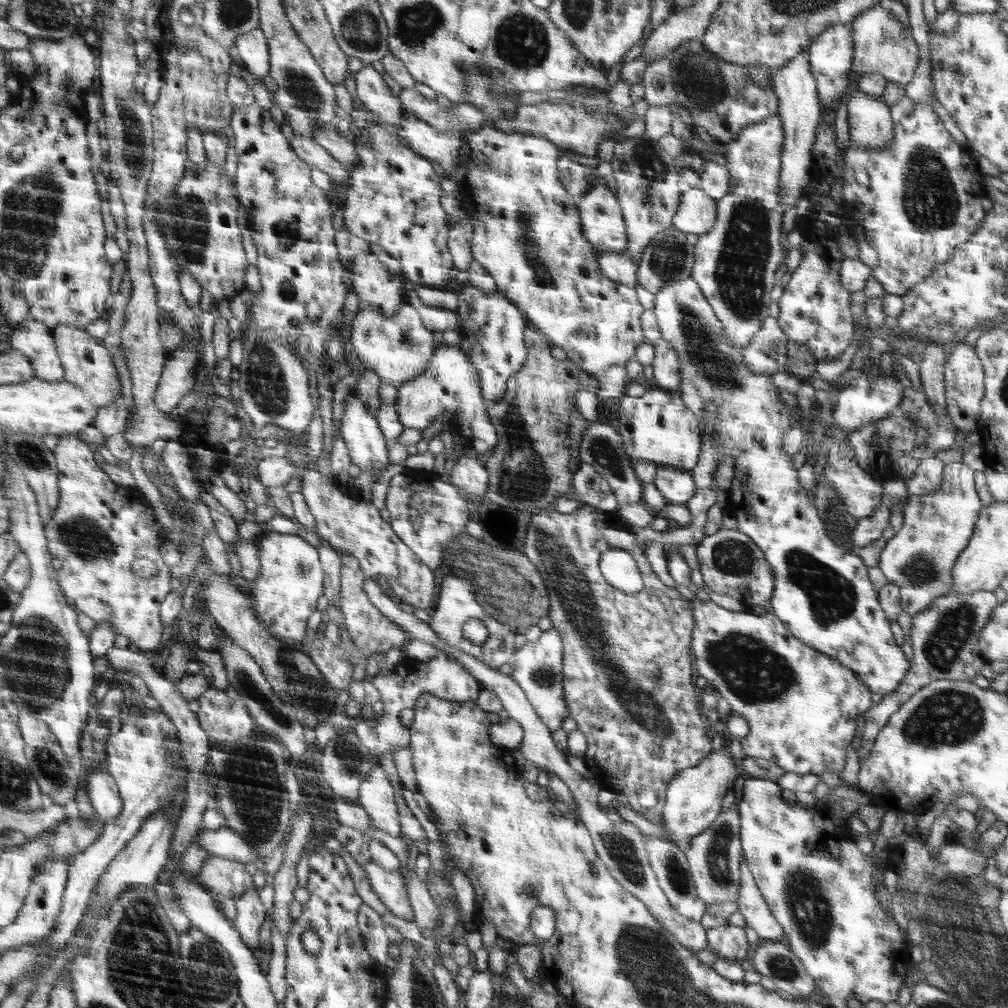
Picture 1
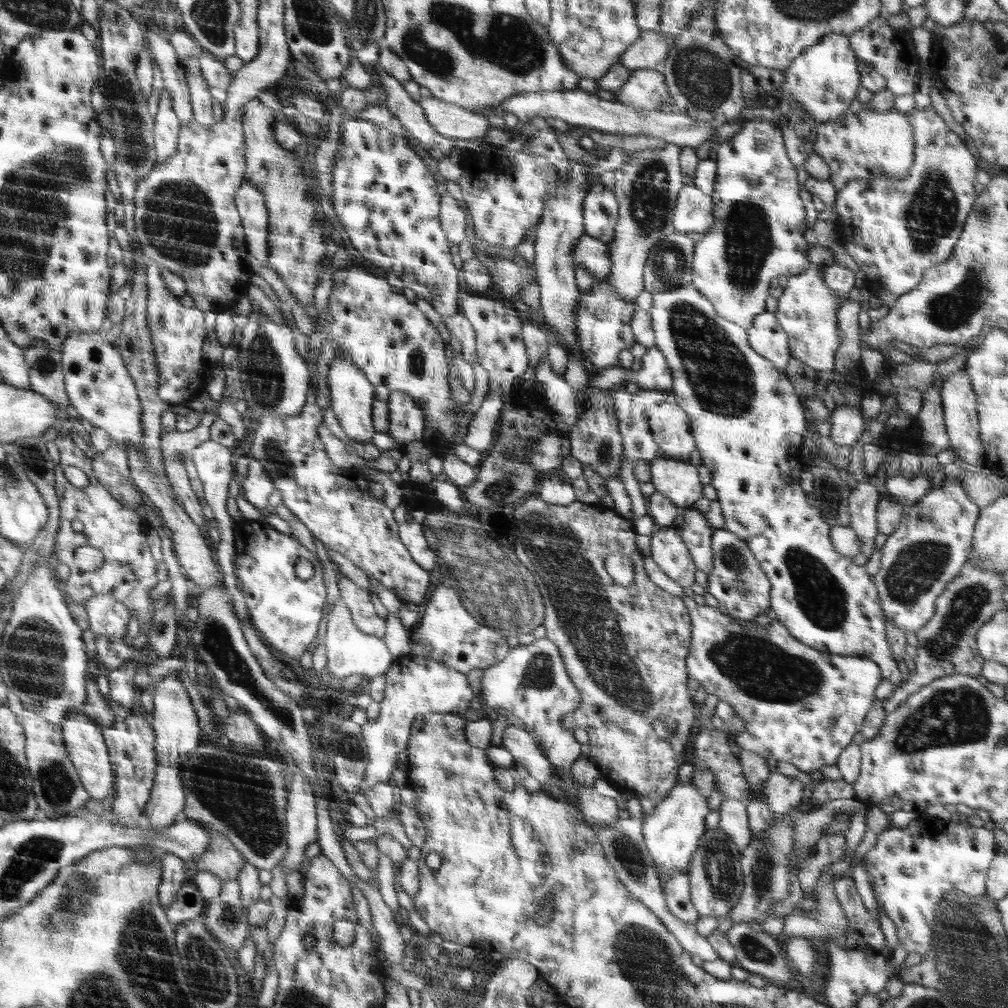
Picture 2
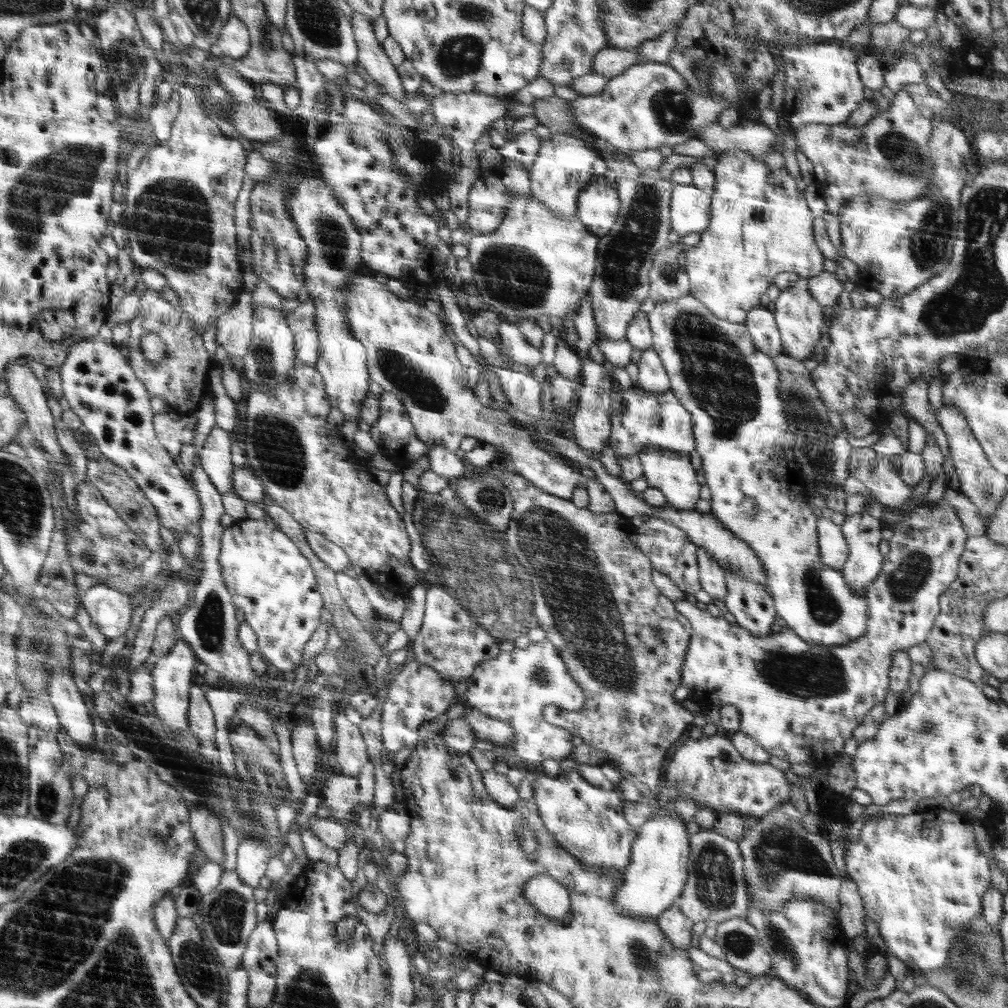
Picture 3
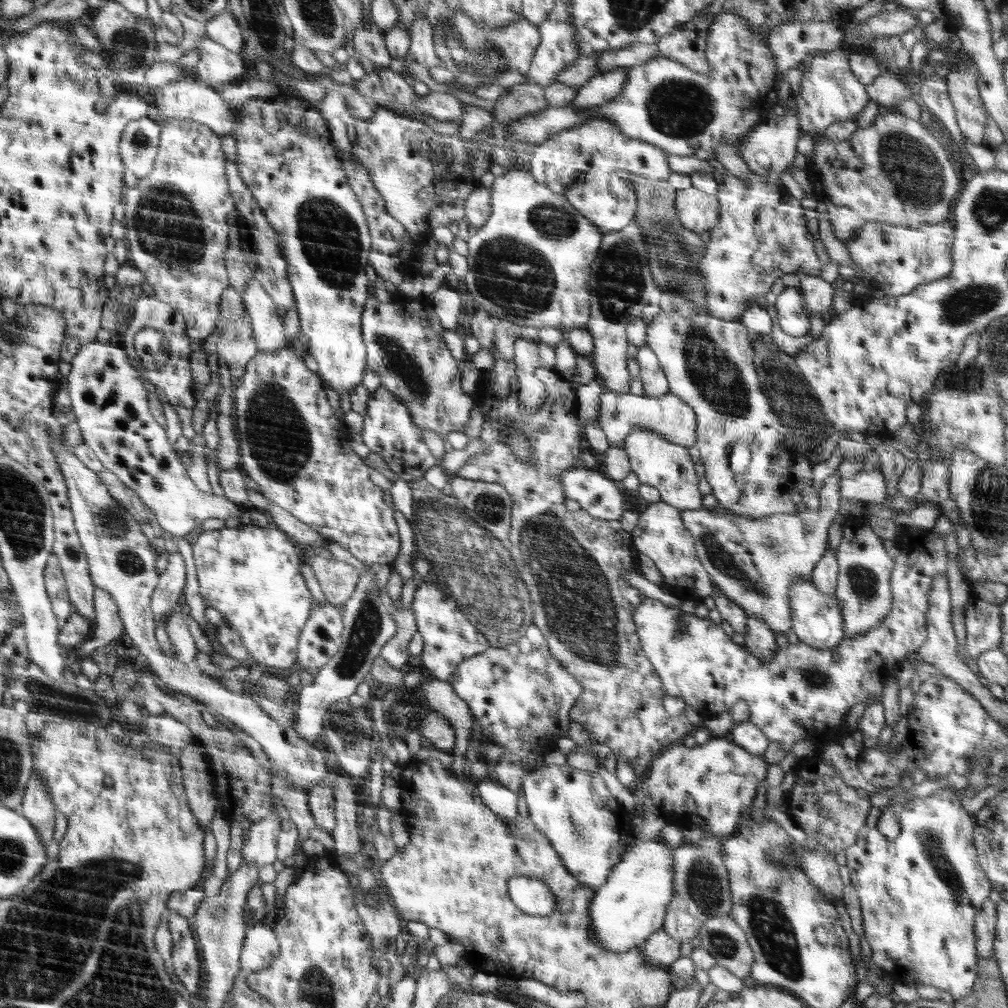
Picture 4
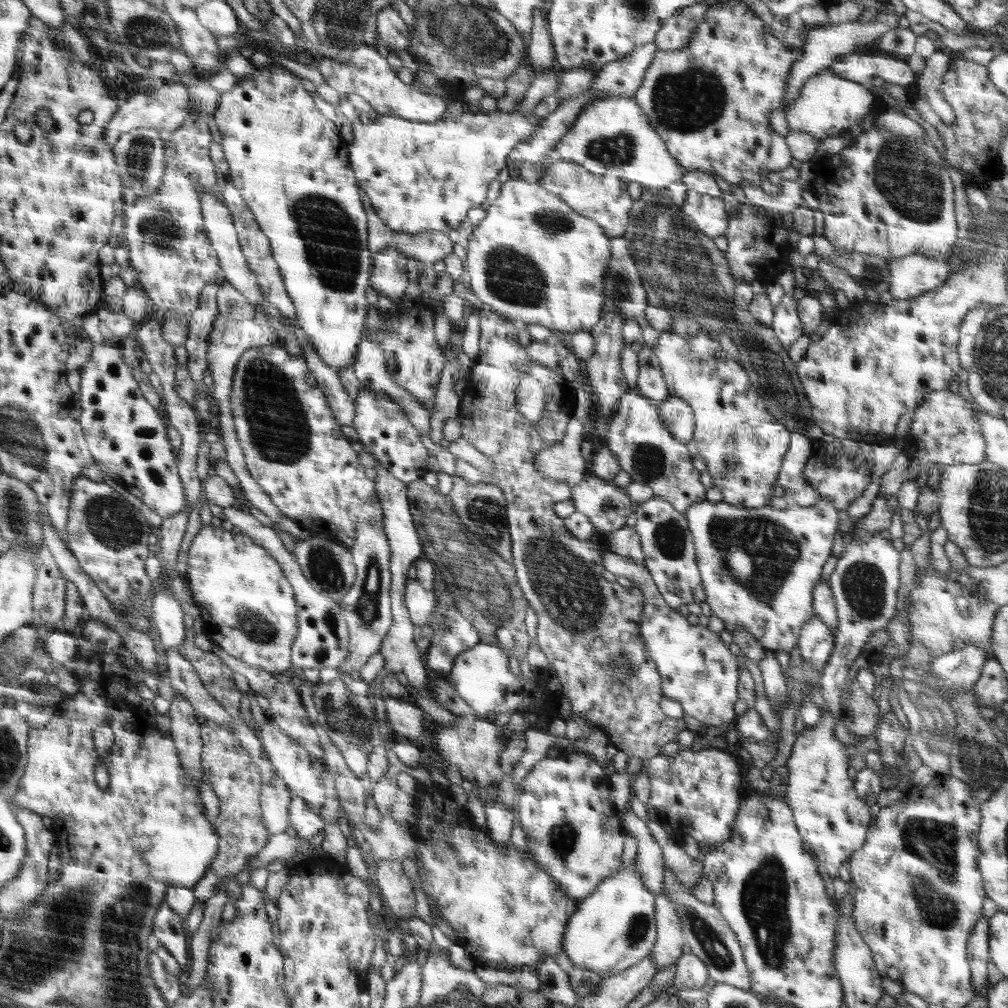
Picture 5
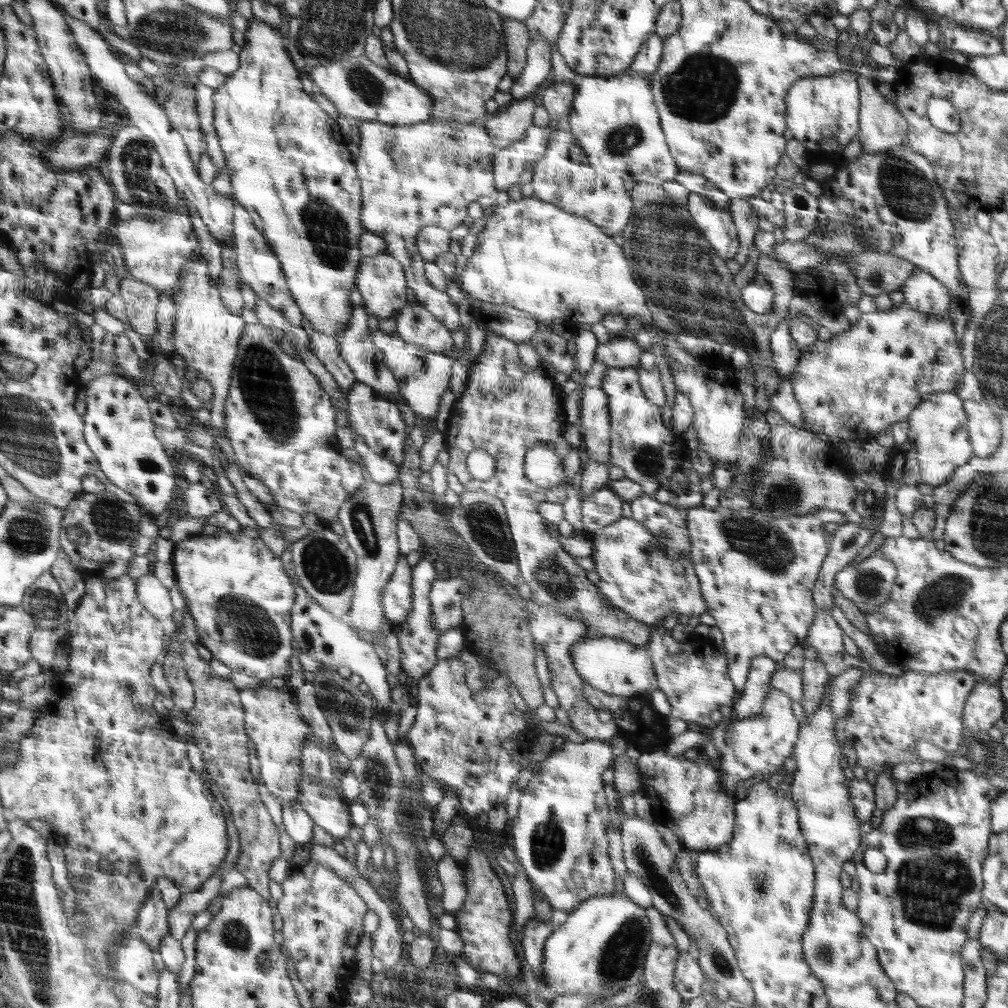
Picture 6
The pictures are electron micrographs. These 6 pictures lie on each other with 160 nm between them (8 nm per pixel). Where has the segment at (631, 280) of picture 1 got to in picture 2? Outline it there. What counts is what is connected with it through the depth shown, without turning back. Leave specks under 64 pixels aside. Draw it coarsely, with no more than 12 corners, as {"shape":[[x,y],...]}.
{"shape":[[584,233],[571,257],[594,283],[608,278],[607,243]]}

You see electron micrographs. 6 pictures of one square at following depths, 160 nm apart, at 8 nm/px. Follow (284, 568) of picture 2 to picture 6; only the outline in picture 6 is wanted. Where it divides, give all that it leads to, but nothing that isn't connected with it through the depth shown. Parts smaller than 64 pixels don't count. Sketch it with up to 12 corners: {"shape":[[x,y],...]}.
{"shape":[[203,533],[171,563],[198,643],[284,678],[296,593],[262,538]]}

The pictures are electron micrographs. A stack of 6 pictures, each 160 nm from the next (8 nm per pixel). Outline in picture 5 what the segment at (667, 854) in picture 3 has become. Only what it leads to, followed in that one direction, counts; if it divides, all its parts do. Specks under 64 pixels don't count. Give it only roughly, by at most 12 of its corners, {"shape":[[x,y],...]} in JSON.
{"shape":[[635,863],[578,902],[565,956],[608,977],[651,954],[656,894]]}

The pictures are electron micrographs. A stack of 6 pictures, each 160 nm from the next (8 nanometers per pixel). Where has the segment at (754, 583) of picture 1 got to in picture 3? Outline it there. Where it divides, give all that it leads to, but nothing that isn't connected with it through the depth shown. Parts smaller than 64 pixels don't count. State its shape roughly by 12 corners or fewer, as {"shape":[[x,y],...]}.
{"shape":[[726,570],[724,602],[752,635],[772,634],[766,585]]}

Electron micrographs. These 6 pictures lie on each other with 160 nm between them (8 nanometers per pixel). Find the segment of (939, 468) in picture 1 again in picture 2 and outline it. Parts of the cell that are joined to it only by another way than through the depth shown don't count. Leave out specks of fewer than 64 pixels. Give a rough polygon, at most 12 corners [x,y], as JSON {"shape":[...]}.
{"shape":[[923,473],[881,477],[890,496],[908,507],[932,490]]}

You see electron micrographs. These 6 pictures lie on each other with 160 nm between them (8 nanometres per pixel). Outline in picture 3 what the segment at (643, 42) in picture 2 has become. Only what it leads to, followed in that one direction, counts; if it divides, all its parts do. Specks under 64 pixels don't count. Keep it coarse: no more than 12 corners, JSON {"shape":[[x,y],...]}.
{"shape":[[606,47],[592,58],[594,74],[618,76],[641,62],[634,48]]}

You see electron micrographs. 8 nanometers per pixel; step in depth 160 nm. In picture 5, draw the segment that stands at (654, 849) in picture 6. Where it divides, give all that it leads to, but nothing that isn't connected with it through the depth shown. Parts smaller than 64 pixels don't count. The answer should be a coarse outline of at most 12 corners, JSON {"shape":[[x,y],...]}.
{"shape":[[666,868],[662,893],[710,983],[750,991],[735,932]]}

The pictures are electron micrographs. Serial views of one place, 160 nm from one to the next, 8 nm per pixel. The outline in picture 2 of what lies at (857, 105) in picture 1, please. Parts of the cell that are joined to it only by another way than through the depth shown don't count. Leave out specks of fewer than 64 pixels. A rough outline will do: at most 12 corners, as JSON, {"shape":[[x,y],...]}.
{"shape":[[857,107],[819,123],[814,153],[838,192],[900,179],[914,161],[905,113]]}

